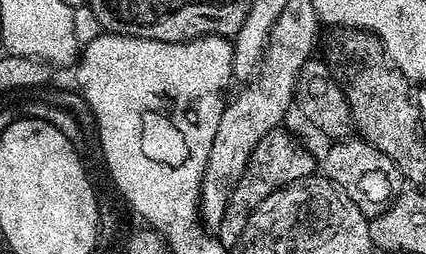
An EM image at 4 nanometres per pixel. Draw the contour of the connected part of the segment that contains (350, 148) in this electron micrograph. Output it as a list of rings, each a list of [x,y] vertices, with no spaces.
[[[347,138],[329,143],[328,153],[322,156],[322,172],[337,184],[365,214],[384,211],[386,205],[401,191],[400,168],[374,145],[363,138]]]

